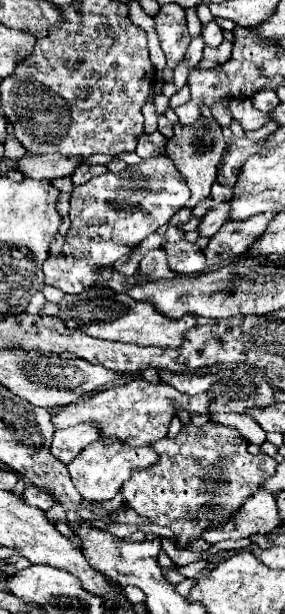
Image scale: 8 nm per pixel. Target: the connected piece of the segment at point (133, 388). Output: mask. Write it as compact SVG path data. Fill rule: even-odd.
M136 378L132 382L126 382L122 386L114 386L102 392L96 392L88 400L78 400L76 404L70 404L62 408L54 418L52 424L54 428L68 428L76 426L80 422L92 420L100 424L102 436L110 438L116 436L118 440L124 440L124 444L140 446L140 444L152 444L168 434L168 426L172 418L176 418L176 410L182 408L188 414L206 414L210 410L212 396L210 392L200 392L196 396L188 396L178 392L174 386L166 382L148 382L144 378Z

